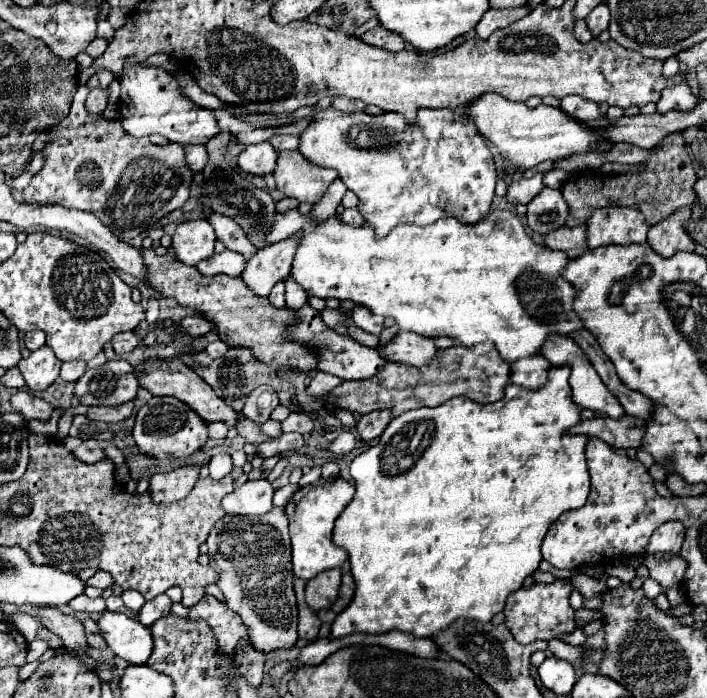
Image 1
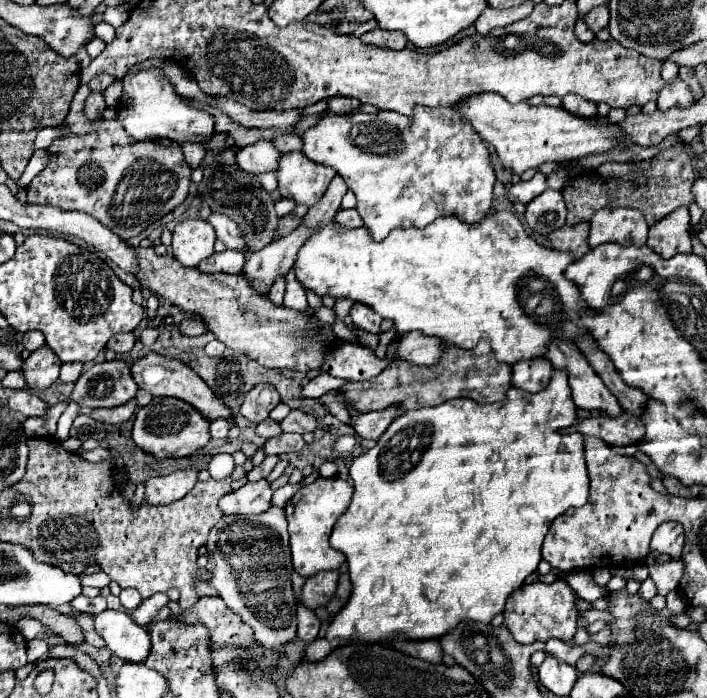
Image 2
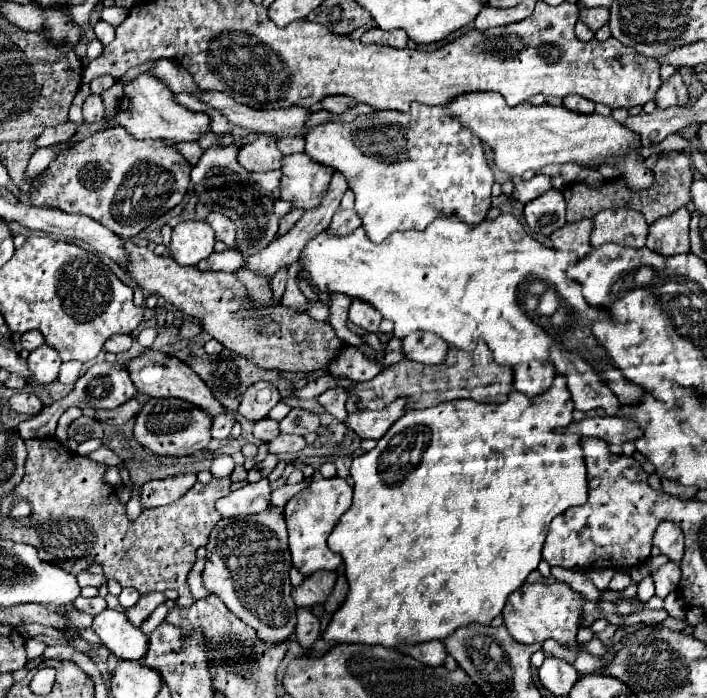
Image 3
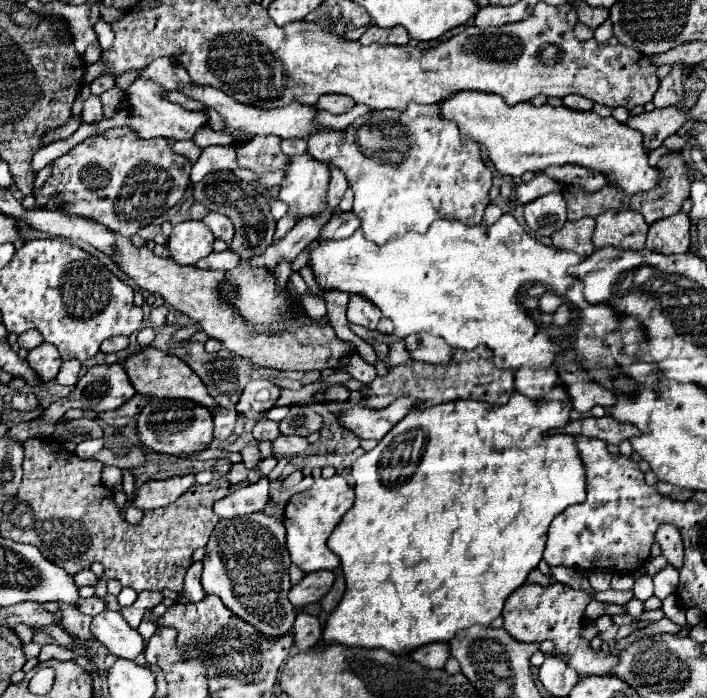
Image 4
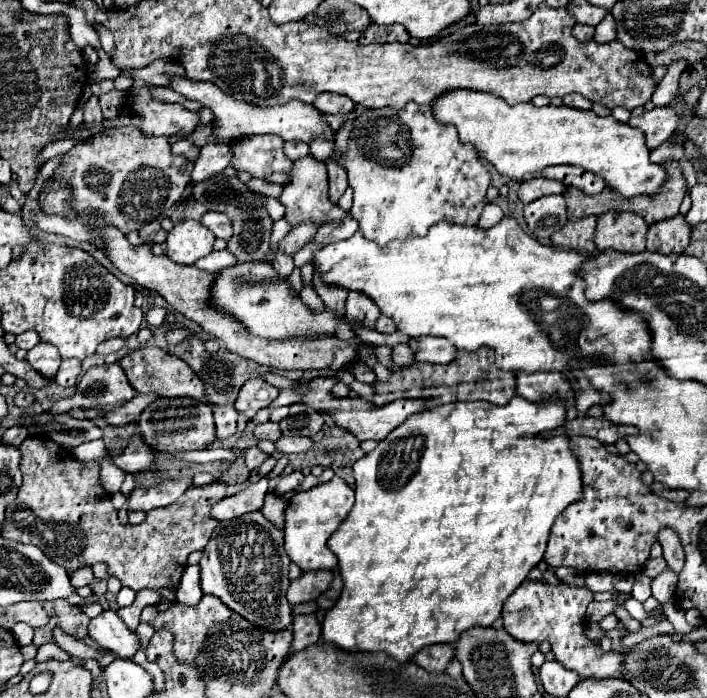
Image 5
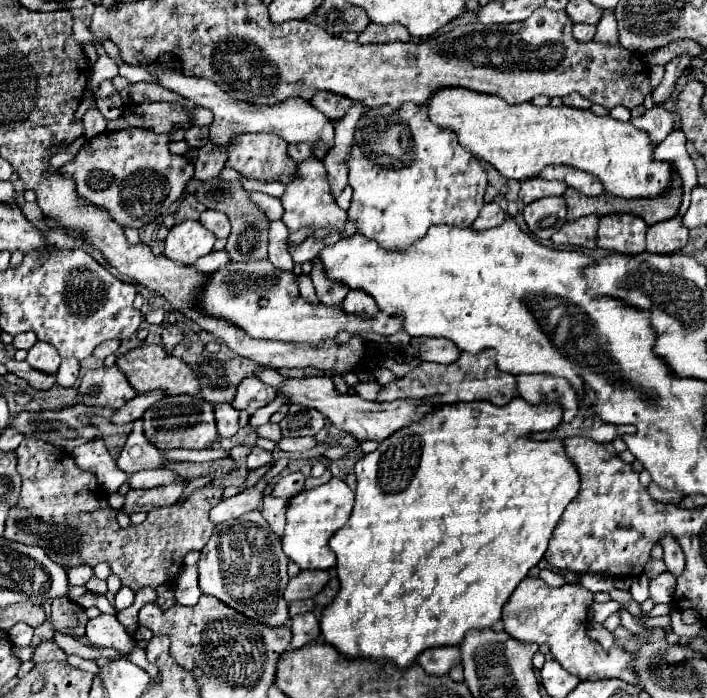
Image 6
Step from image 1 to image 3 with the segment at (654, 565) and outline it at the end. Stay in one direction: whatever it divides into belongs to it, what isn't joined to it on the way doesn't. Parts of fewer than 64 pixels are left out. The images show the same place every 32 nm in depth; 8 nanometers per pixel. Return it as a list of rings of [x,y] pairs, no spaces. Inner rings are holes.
[[[666,562],[658,570],[654,570],[650,576],[652,576],[654,584],[656,584],[656,596],[666,598],[672,590],[676,590],[676,586],[680,582],[680,564]]]

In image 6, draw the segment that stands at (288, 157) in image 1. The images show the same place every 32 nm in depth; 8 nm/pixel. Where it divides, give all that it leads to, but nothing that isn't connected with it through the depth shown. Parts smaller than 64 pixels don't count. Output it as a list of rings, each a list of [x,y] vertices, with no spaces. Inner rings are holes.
[[[304,160],[304,164],[296,164],[296,174],[294,180],[286,186],[286,192],[282,194],[282,206],[284,206],[284,216],[282,220],[288,224],[290,232],[306,226],[312,230],[320,228],[332,228],[332,230],[342,230],[346,224],[346,212],[338,208],[330,194],[328,178],[326,178],[326,168],[322,160]]]

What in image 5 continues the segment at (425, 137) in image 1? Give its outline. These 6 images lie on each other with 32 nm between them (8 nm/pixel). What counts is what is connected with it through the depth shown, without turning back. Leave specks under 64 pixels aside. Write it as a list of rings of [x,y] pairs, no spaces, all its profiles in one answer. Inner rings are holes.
[[[410,102],[410,104],[406,104],[406,108],[402,108],[402,110],[392,110],[392,108],[366,110],[362,116],[358,116],[358,118],[354,120],[354,128],[352,128],[352,132],[350,132],[350,142],[348,142],[348,146],[344,148],[344,152],[340,152],[340,154],[336,154],[335,156],[335,148],[335,135],[330,140],[322,136],[322,138],[316,138],[316,140],[310,142],[310,154],[312,154],[314,158],[318,158],[320,162],[328,162],[328,159],[334,158],[334,160],[346,170],[346,174],[348,174],[348,184],[350,184],[350,188],[354,190],[354,204],[352,204],[350,214],[360,222],[360,230],[362,230],[362,234],[364,234],[368,240],[374,240],[376,244],[386,246],[388,242],[392,242],[392,240],[402,240],[402,238],[406,238],[406,236],[410,236],[410,234],[414,234],[414,236],[424,236],[424,234],[428,232],[428,228],[430,228],[432,224],[436,224],[436,222],[440,222],[440,220],[448,220],[448,222],[462,224],[462,226],[474,226],[474,224],[478,224],[480,214],[482,214],[482,208],[486,206],[486,190],[488,190],[488,186],[490,186],[490,172],[488,172],[486,166],[482,164],[482,160],[480,160],[476,148],[472,148],[472,144],[460,144],[460,138],[458,138],[456,128],[452,128],[452,126],[448,126],[448,124],[440,124],[438,120],[434,120],[434,116],[432,116],[432,106],[428,106],[428,104],[420,106],[420,104],[416,104],[416,102]]]

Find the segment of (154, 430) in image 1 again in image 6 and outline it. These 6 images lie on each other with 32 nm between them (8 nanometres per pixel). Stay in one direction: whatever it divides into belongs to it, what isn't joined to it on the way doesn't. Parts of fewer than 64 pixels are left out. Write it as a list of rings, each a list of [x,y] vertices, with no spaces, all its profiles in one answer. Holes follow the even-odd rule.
[[[166,396],[164,400],[152,404],[152,408],[148,408],[148,412],[144,412],[144,418],[140,420],[144,422],[144,436],[158,450],[164,448],[202,450],[202,448],[210,448],[218,440],[212,404],[196,396]]]

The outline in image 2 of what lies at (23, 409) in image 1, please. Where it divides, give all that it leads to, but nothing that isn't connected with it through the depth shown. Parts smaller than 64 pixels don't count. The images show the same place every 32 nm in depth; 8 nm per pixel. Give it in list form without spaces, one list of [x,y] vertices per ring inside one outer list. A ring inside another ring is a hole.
[[[16,390],[10,400],[8,400],[10,408],[16,412],[22,412],[26,418],[36,418],[36,416],[46,416],[48,412],[48,404],[44,400],[40,400],[38,396],[30,394],[28,390]]]

